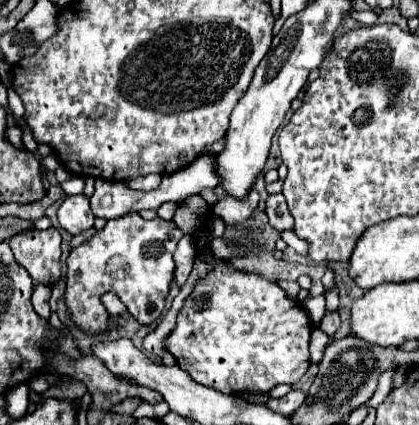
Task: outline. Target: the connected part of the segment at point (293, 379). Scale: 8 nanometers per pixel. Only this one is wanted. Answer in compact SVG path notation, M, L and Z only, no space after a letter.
M217 259L213 271L201 279L187 297L177 315L177 325L165 341L165 349L177 359L183 371L205 387L213 387L227 395L241 395L247 391L269 393L279 383L297 383L307 371L311 329L313 321L305 307L291 299L277 283L255 273L235 271Z

